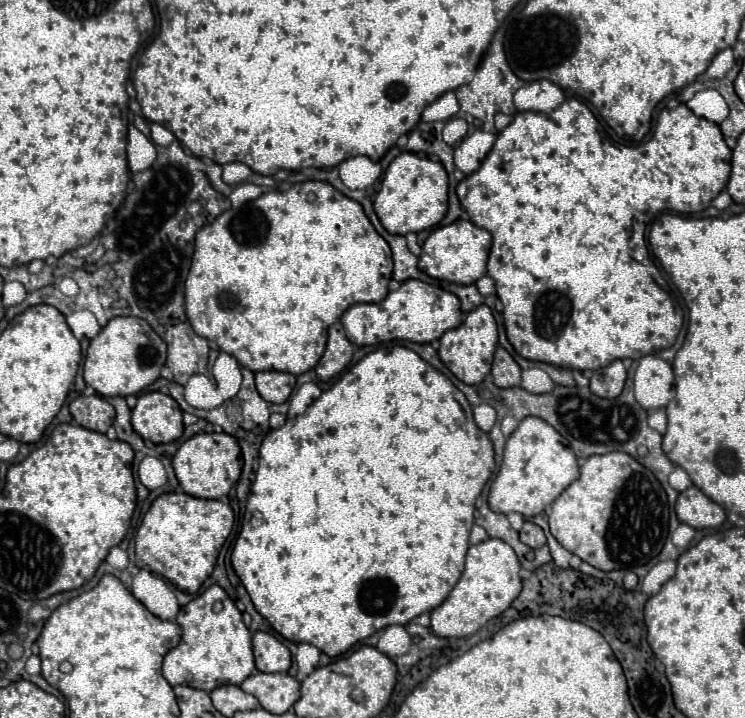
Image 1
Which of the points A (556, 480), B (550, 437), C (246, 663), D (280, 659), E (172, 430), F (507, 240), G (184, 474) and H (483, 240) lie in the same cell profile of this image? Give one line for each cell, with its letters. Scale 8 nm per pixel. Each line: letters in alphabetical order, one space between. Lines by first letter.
A B
C
D
E
F
G
H

